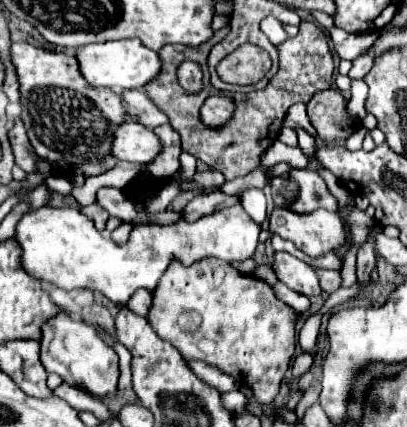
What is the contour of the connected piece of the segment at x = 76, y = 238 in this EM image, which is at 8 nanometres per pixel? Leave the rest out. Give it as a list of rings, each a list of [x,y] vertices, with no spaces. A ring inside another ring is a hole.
[[[241,204],[214,211],[196,223],[179,221],[168,225],[138,225],[130,239],[122,245],[114,243],[106,233],[98,231],[94,221],[76,207],[44,205],[26,213],[16,225],[16,239],[22,247],[22,263],[30,275],[58,285],[60,289],[92,289],[100,291],[112,303],[124,305],[136,289],[154,291],[172,257],[184,265],[192,265],[208,255],[224,261],[244,261],[254,255],[260,235],[256,225]]]

